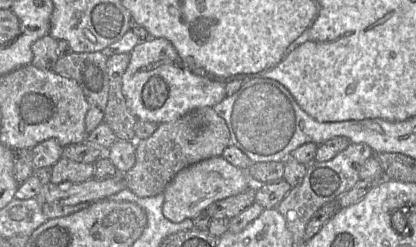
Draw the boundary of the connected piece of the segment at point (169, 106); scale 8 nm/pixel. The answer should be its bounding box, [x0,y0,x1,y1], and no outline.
[122,37,227,124]

